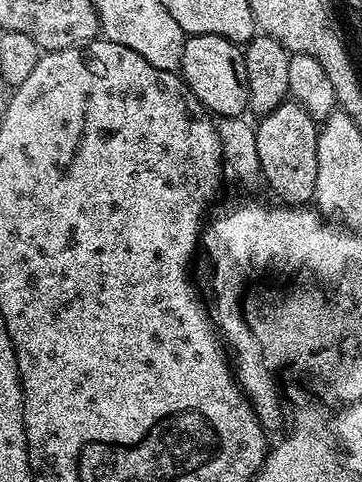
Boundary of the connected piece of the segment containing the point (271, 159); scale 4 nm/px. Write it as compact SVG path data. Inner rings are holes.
M294 100L282 102L273 112L262 115L255 126L257 136L257 156L261 160L261 172L266 189L276 194L278 201L288 208L303 208L314 199L317 188L317 140L320 127L316 119L305 112L305 108Z

